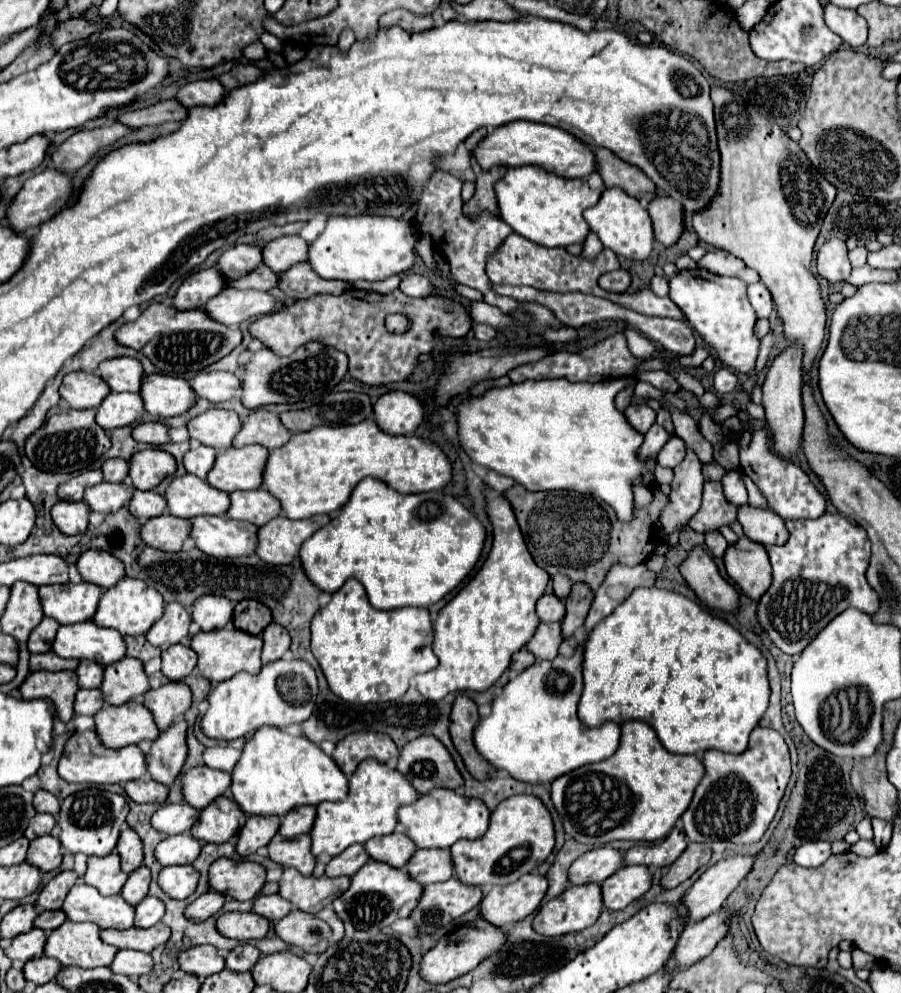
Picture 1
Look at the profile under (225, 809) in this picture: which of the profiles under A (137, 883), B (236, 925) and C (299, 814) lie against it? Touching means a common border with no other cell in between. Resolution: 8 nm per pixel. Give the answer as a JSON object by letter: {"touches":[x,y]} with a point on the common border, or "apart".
{"A":"apart","B":"apart","C":"apart"}

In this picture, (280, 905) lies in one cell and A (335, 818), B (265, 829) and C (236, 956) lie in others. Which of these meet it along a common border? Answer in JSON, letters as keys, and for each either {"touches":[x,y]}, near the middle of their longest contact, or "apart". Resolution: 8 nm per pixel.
{"A":"apart","B":"apart","C":"apart"}

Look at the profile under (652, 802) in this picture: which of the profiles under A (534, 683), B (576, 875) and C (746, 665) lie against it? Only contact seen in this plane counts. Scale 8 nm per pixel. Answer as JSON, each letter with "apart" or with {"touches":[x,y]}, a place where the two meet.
{"A":{"touches":[593,762]},"B":{"touches":[599,844]},"C":{"touches":[659,738]}}

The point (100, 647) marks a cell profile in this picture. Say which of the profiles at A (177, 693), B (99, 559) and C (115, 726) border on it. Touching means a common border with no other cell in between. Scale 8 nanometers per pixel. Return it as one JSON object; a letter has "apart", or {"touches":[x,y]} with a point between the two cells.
{"A":"apart","B":"apart","C":"apart"}

